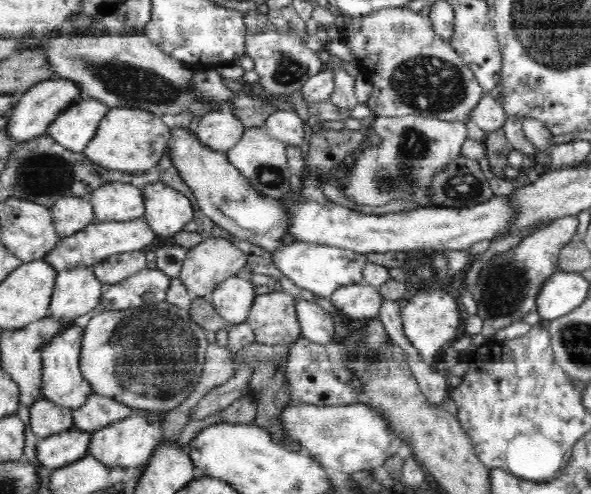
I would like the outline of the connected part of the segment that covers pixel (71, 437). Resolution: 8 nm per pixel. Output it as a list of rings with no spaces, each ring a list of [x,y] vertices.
[[[70,430],[38,440],[36,456],[44,469],[54,471],[88,456],[92,434]]]

